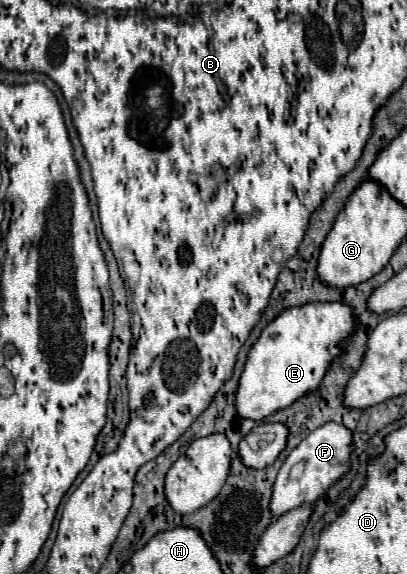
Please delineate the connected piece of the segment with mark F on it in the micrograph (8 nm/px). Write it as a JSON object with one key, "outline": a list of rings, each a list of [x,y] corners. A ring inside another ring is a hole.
{"outline":[[[325,423],[321,425],[319,429],[311,431],[289,455],[287,459],[283,461],[279,473],[277,473],[277,479],[271,487],[271,503],[269,503],[269,511],[271,515],[277,519],[281,517],[283,513],[291,511],[291,509],[297,509],[305,503],[315,503],[327,489],[331,483],[335,483],[347,469],[347,459],[349,459],[349,453],[351,453],[351,431],[337,425],[337,423]],[[297,463],[305,463],[305,471],[299,479],[289,479],[289,471],[293,465]]]}

